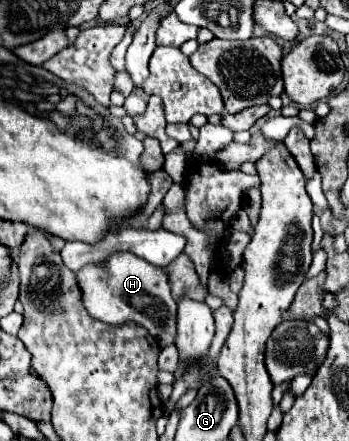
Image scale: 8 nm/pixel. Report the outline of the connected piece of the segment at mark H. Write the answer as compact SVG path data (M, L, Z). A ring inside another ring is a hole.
M115 251L115 255L103 259L101 263L81 267L77 271L77 285L81 289L83 305L91 317L109 325L135 321L157 337L161 345L173 343L177 303L171 297L169 279L163 269L139 259L137 255L131 255L131 251Z

